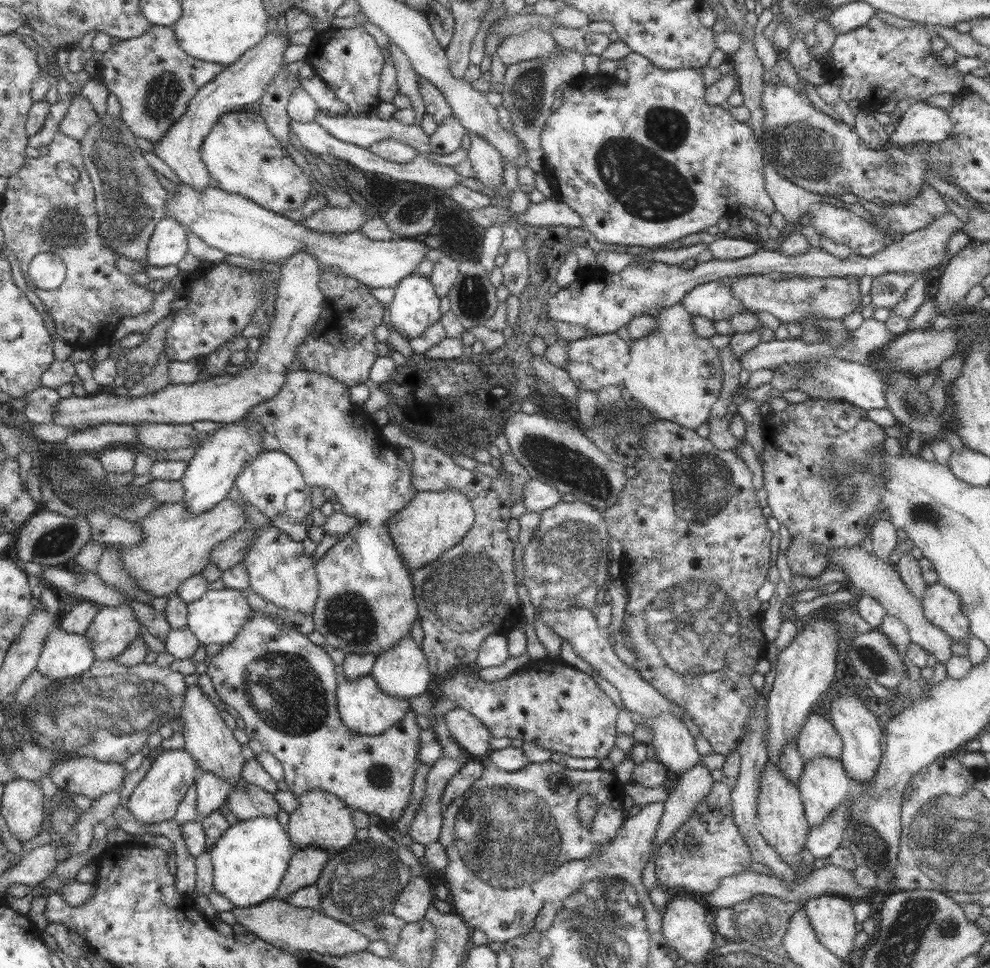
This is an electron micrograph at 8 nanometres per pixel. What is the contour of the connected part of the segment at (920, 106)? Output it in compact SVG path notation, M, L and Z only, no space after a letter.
M925 101L911 103L898 119L895 130L888 136L893 147L911 144L941 143L950 136L953 124L941 108Z

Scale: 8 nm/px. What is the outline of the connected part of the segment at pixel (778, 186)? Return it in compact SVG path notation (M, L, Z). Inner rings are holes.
M762 158L764 162L763 168L763 183L764 190L766 191L767 197L771 200L775 210L781 213L784 220L787 222L788 229L798 228L798 220L805 213L809 213L813 205L819 204L819 196L815 194L803 191L799 186L791 184L789 180L785 180L778 172L775 172L773 166L769 166L765 162L765 158Z

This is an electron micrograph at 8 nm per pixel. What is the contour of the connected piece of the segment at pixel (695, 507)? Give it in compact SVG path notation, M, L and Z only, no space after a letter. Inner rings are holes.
M657 419L644 426L642 438L635 450L637 457L634 467L637 469L637 475L627 479L622 491L618 494L618 500L602 513L608 536L616 538L623 548L619 560L619 577L627 589L628 600L623 616L623 626L619 633L623 640L628 637L629 643L633 644L631 652L635 654L635 663L632 668L637 672L638 677L650 684L661 696L682 708L693 721L693 725L699 729L701 737L709 743L711 750L715 754L725 756L743 740L743 728L747 724L750 708L756 703L757 691L755 684L751 683L751 676L755 676L755 664L763 660L766 640L761 632L762 621L761 610L759 610L761 604L759 604L757 589L763 584L763 576L769 564L769 528L753 496L755 490L751 486L751 472L745 468L741 458L735 455L735 451L716 449L710 440L699 437L693 429Z

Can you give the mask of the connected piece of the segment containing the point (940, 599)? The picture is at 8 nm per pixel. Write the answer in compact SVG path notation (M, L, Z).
M943 583L927 585L923 592L922 612L925 620L933 624L955 643L968 642L969 622L962 612L957 593L951 592Z

